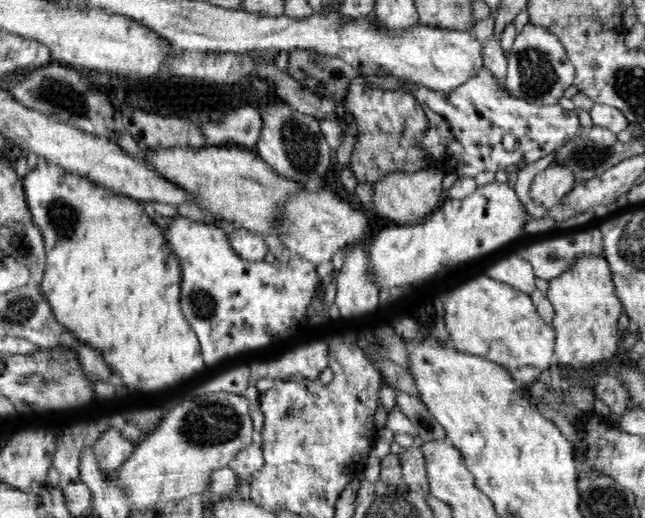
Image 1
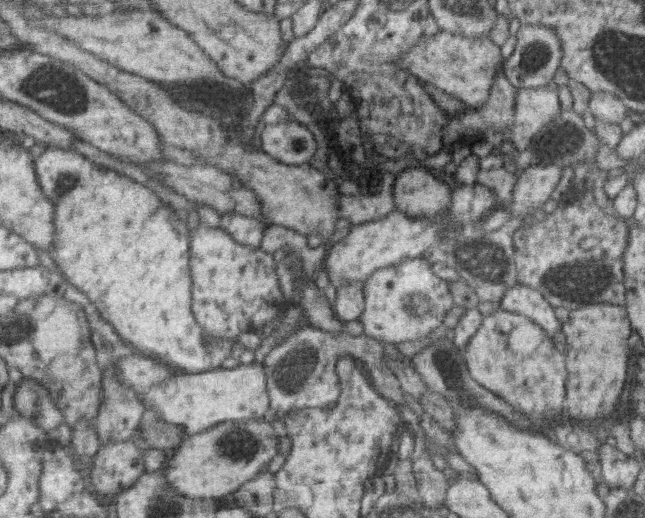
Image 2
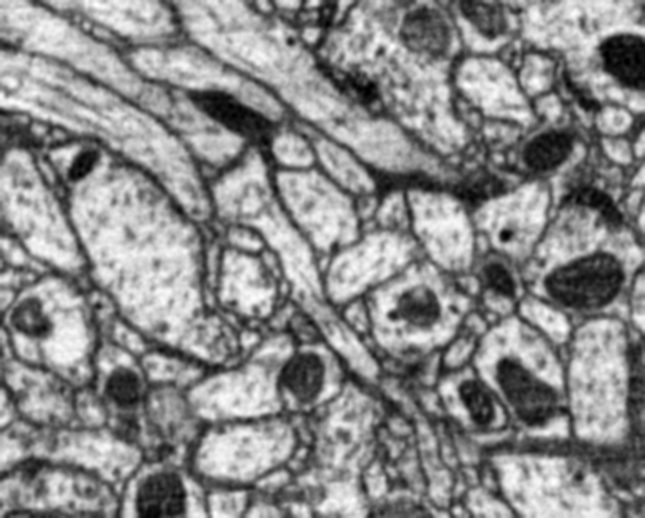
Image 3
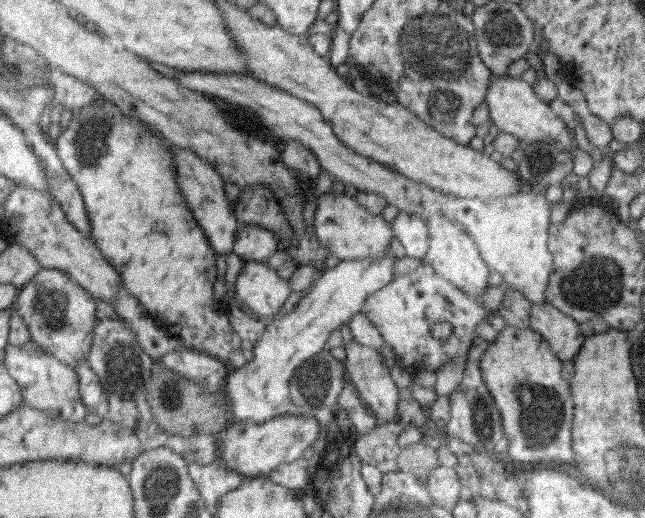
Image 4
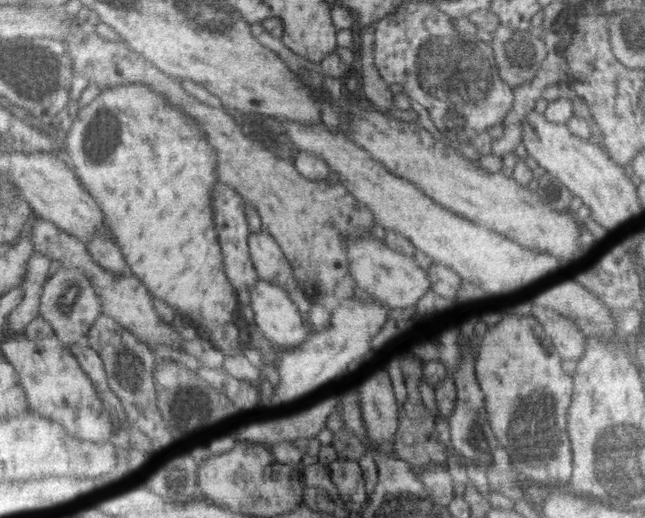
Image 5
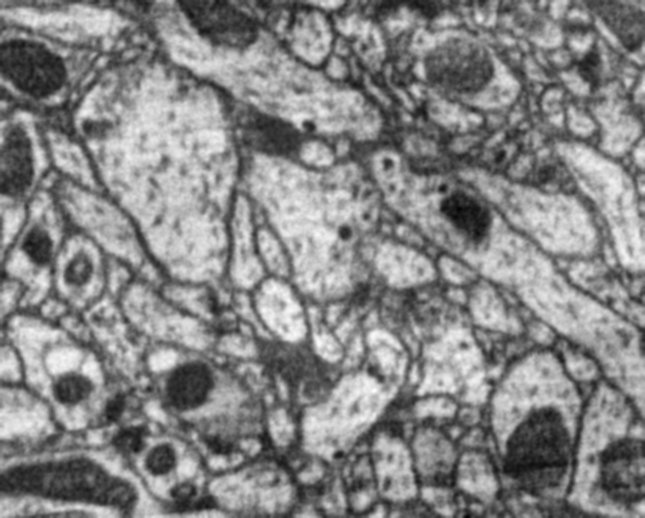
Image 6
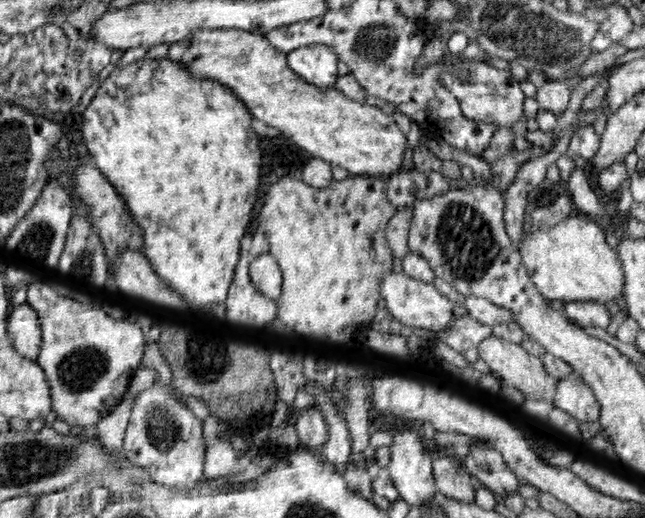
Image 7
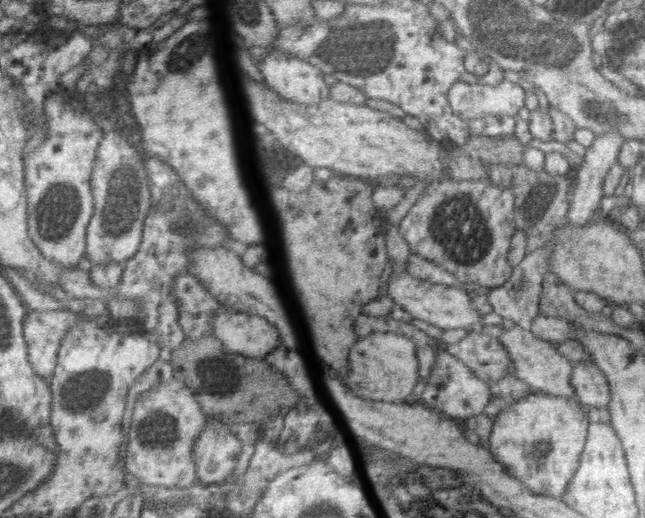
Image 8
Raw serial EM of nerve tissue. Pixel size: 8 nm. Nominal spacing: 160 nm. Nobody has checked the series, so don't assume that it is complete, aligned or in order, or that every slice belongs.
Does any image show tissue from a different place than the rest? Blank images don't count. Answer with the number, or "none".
none

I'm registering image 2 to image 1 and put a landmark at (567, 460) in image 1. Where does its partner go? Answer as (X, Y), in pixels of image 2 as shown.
(572, 474)

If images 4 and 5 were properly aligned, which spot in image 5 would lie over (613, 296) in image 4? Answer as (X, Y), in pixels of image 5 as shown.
(603, 275)

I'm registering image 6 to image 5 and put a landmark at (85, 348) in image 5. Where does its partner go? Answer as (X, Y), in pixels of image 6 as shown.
(80, 338)

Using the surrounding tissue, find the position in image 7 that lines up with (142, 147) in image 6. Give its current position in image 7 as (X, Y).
(136, 165)

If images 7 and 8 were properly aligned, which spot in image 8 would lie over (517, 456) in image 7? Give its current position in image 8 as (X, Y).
(496, 488)

